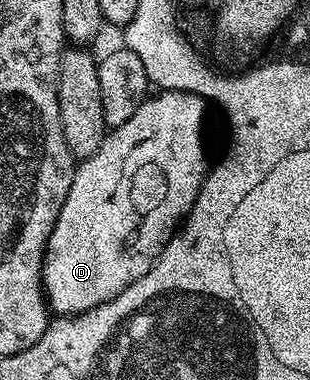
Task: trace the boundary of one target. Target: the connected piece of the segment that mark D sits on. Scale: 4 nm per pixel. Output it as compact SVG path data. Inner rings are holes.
M161 91L150 96L139 107L139 111L127 119L127 123L110 128L106 132L101 147L95 151L95 155L84 158L73 170L73 182L71 191L67 191L67 199L59 211L59 219L49 236L49 242L45 245L45 260L41 262L41 284L45 290L46 302L54 314L72 315L85 313L96 305L107 303L119 296L124 289L131 287L131 283L138 281L157 262L157 257L163 251L163 247L173 238L179 226L187 216L187 210L193 205L194 197L199 195L201 185L205 182L207 164L205 165L205 98L194 93L174 93Z

